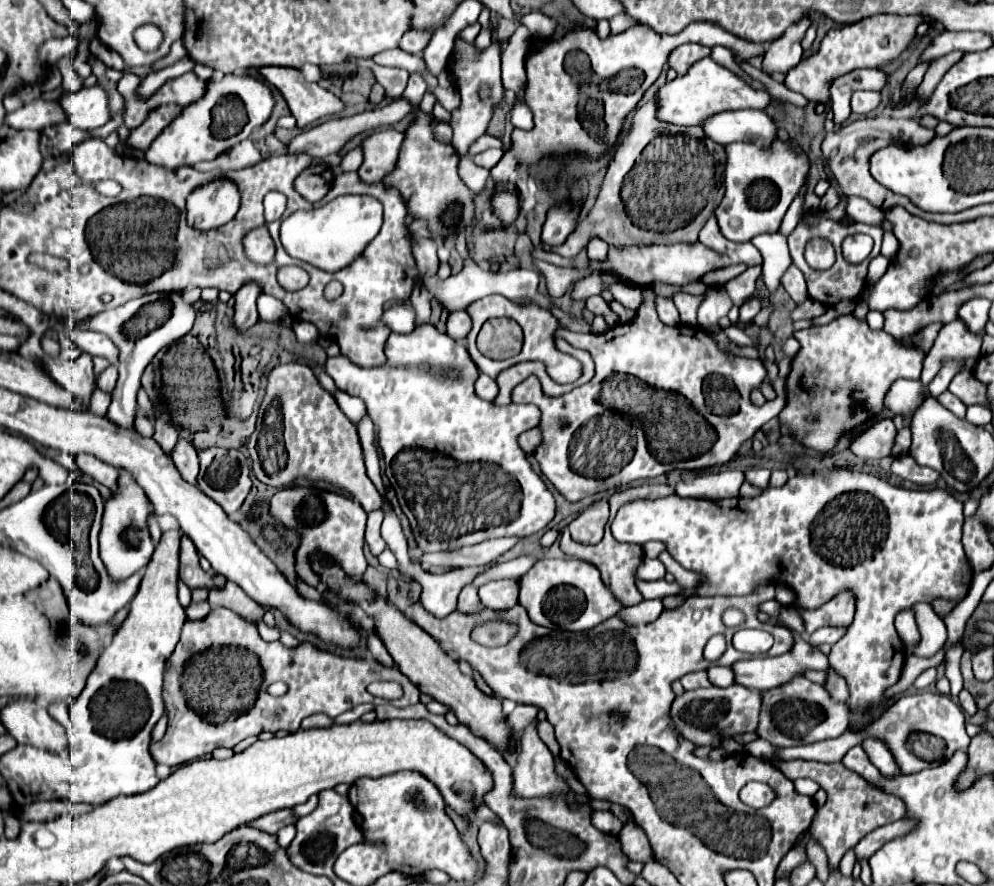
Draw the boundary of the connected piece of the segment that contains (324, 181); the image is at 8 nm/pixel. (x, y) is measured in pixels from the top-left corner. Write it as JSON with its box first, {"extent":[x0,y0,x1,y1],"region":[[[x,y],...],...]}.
{"extent":[295,165,333,203],"region":[[[311,165],[303,173],[299,173],[299,177],[295,179],[295,189],[309,203],[317,203],[327,195],[333,179],[333,169],[329,165]]]}

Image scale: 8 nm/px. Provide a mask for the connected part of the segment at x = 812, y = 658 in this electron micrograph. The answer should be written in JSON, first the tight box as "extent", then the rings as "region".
{"extent":[731,631,829,691],"region":[[[793,631],[793,637],[795,637],[795,645],[793,645],[791,653],[785,653],[785,655],[779,655],[779,657],[769,657],[769,659],[737,661],[735,665],[731,665],[731,669],[735,673],[735,683],[739,683],[739,685],[743,683],[743,687],[757,689],[757,691],[767,691],[767,689],[773,689],[773,687],[787,683],[795,675],[803,675],[803,671],[807,671],[807,669],[825,671],[829,667],[827,655],[823,655],[817,647],[811,647],[797,631]]]}

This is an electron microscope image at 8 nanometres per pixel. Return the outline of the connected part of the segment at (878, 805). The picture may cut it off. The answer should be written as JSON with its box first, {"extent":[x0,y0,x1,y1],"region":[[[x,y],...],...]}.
{"extent":[773,761,905,869],"region":[[[773,761],[773,765],[791,781],[799,777],[807,777],[817,781],[827,791],[827,801],[821,809],[815,813],[815,821],[809,827],[809,833],[825,847],[829,857],[829,867],[835,869],[845,855],[847,849],[855,847],[861,837],[871,833],[877,827],[883,827],[885,823],[897,821],[905,817],[905,805],[899,797],[891,793],[883,793],[881,789],[875,789],[869,781],[863,781],[857,773],[851,773],[841,763],[819,763],[819,761]]]}

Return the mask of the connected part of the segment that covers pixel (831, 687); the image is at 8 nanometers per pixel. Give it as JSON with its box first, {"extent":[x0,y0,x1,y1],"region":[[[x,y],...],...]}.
{"extent":[825,667,847,703],"region":[[[831,667],[827,669],[827,679],[825,679],[825,685],[827,693],[831,693],[831,699],[835,701],[843,701],[847,703],[847,683],[843,681],[843,677],[839,677],[839,673],[835,673]]]}

